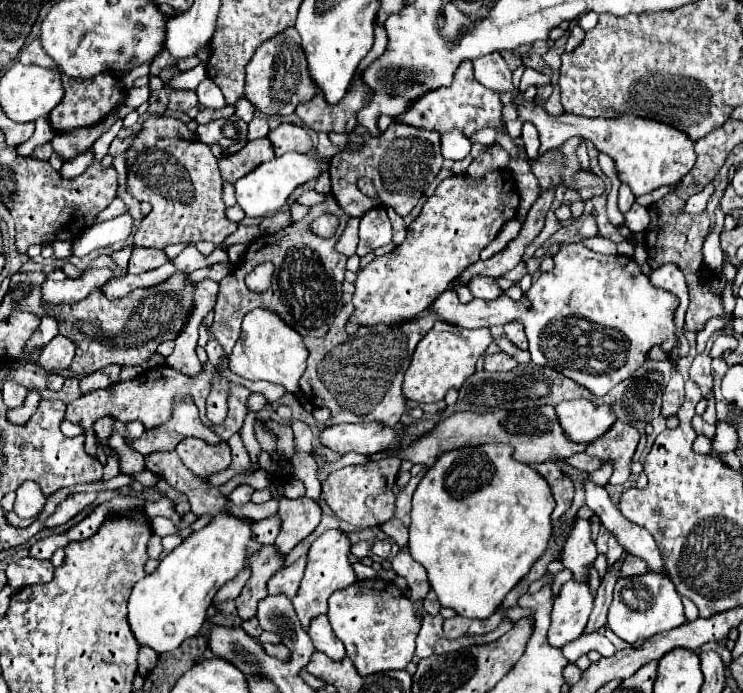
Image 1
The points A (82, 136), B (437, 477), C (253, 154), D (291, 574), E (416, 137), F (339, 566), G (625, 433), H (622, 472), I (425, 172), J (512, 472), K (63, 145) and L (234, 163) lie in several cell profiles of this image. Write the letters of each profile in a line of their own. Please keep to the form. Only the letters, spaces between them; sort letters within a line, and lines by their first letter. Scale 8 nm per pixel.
A K
B J
C L
D
E I
F
G H

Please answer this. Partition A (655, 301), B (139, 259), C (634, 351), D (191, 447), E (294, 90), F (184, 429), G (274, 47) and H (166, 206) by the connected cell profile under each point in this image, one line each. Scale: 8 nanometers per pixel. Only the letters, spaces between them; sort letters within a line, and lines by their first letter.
A C
B
D
E G
F
H

